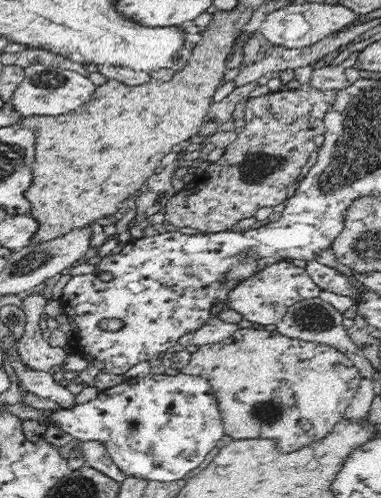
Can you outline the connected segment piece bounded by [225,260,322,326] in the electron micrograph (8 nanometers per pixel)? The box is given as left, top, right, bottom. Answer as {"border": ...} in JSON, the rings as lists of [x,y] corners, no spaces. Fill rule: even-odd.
{"border":[[[270,261],[266,268],[234,286],[228,292],[225,304],[226,308],[239,312],[246,320],[268,326],[280,322],[289,306],[302,300],[316,298],[321,292],[321,288],[310,278],[305,268],[295,266],[291,261]]]}

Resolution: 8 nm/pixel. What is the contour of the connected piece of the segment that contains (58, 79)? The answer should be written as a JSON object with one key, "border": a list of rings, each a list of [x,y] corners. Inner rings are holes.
{"border":[[[33,64],[23,71],[24,80],[18,84],[10,102],[20,116],[58,116],[83,108],[96,88],[88,77],[59,67],[46,69],[42,64]]]}

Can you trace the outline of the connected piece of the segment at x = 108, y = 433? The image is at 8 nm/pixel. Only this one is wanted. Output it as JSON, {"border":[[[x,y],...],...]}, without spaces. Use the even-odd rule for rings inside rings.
{"border":[[[182,372],[175,376],[148,373],[144,377],[129,378],[113,388],[104,389],[97,398],[86,404],[75,405],[71,410],[60,409],[50,414],[43,425],[54,425],[68,433],[72,439],[81,442],[97,440],[108,451],[112,461],[127,477],[141,478],[147,481],[172,482],[182,480],[186,474],[198,468],[216,442],[222,442],[224,436],[221,413],[210,383],[200,376]]]}

